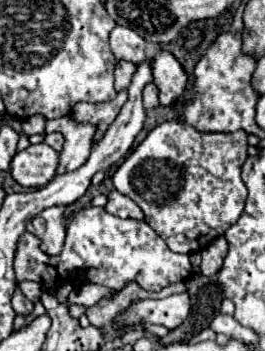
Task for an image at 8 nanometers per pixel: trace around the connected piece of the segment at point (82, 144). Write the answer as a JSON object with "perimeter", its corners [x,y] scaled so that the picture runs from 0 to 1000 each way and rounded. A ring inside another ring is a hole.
{"perimeter":[[[264,330],[219,336],[219,342],[181,342],[174,348],[174,376],[234,376],[249,405],[226,433],[226,467],[219,467],[219,496],[294,484],[340,444],[340,427],[355,422],[355,353],[294,353],[264,342]]]}

